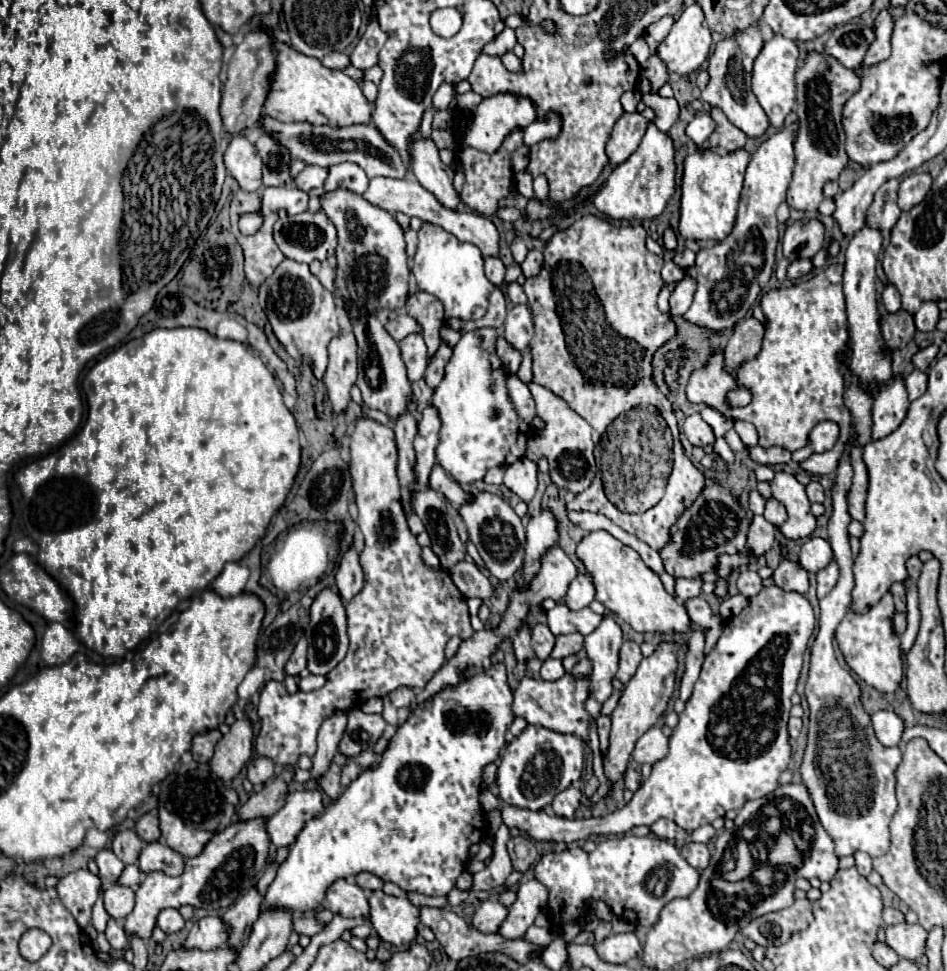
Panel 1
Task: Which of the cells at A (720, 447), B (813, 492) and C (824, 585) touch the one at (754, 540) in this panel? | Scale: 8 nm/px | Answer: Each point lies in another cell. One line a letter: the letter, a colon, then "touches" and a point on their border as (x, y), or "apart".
A: apart
B: apart
C: apart

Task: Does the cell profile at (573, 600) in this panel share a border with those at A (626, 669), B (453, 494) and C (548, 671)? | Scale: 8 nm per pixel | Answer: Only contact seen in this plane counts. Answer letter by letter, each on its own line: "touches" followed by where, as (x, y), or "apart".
A: apart
B: apart
C: apart

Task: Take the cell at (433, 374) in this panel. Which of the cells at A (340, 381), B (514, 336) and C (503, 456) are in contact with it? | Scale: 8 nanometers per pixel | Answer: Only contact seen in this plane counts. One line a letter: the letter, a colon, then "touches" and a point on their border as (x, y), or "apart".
A: apart
B: apart
C: touches (445, 367)

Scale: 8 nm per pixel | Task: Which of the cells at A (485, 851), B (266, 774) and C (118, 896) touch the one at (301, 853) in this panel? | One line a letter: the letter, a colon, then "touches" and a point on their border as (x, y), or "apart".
A: touches (471, 845)
B: apart
C: apart

